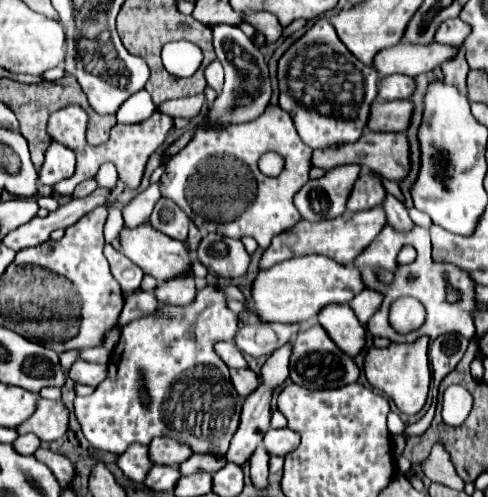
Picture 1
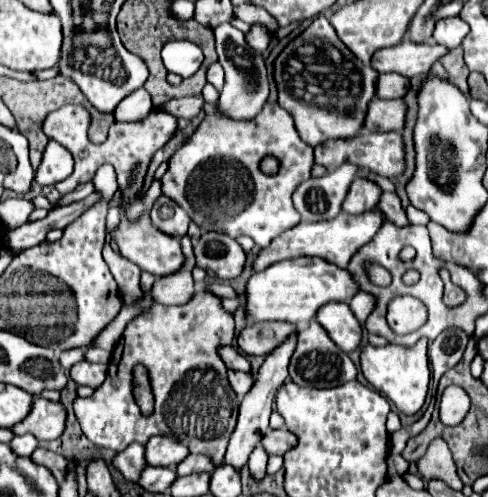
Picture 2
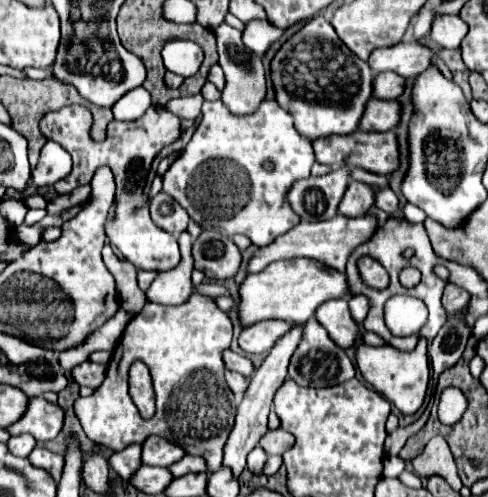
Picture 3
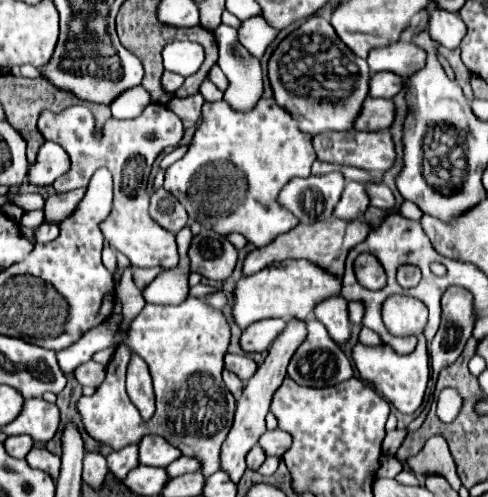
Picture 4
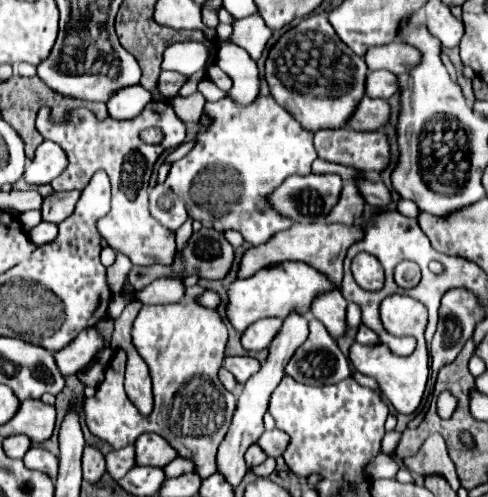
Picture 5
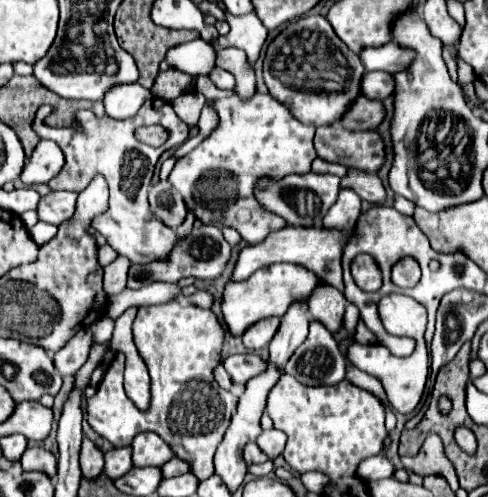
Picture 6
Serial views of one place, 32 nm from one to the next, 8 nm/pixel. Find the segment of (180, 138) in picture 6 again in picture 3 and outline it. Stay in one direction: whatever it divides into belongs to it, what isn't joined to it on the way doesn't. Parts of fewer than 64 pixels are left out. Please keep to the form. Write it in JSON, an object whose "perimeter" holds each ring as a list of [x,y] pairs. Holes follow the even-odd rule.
{"perimeter":[[[66,106],[58,112],[46,113],[40,120],[39,127],[44,136],[60,144],[72,157],[72,171],[68,178],[58,180],[54,184],[54,189],[56,192],[71,192],[78,186],[90,183],[92,174],[96,172],[98,166],[108,166],[116,176],[114,218],[108,220],[104,226],[108,242],[116,246],[136,268],[158,272],[174,268],[180,262],[178,242],[172,234],[164,232],[160,226],[152,222],[148,214],[148,194],[144,192],[144,186],[156,154],[164,146],[174,144],[180,138],[182,134],[180,118],[166,110],[164,106],[150,106],[138,120],[110,122],[108,136],[102,142],[92,140],[90,136],[92,123],[92,114],[85,106]]]}

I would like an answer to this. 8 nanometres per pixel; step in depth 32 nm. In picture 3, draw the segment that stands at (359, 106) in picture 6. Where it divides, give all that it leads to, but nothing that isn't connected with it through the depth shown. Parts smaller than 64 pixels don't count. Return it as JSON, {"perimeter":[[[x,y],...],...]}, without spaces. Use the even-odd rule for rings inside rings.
{"perimeter":[[[370,98],[358,122],[358,130],[364,130],[364,132],[392,130],[398,124],[398,116],[400,116],[400,104],[396,100]]]}

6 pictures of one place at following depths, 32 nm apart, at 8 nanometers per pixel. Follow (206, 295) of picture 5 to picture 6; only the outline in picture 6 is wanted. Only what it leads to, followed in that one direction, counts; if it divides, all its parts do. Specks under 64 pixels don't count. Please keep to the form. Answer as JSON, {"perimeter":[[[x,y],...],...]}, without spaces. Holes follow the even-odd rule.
{"perimeter":[[[200,290],[200,292],[196,292],[196,294],[190,296],[190,304],[198,306],[198,308],[210,308],[212,302],[214,302],[214,298],[206,290]]]}

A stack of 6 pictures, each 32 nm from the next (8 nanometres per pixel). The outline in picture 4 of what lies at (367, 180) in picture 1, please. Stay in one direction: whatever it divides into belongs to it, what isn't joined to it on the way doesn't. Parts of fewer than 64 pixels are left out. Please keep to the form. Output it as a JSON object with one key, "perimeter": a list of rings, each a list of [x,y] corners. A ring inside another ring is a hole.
{"perimeter":[[[346,182],[340,202],[334,208],[334,218],[338,220],[356,220],[368,208],[368,196],[360,182]]]}

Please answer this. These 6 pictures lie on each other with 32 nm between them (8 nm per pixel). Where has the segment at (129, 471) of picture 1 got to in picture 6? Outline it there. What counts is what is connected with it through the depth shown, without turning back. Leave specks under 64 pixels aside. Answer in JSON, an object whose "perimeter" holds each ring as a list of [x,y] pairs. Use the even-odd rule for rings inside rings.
{"perimeter":[[[130,446],[126,448],[112,448],[104,454],[104,474],[114,480],[114,478],[120,478],[128,472],[128,468],[132,468],[132,450]]]}

